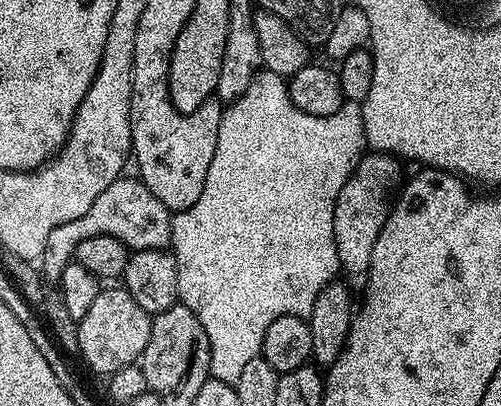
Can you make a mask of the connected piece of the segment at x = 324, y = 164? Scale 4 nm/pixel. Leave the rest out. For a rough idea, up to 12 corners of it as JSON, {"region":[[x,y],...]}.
{"region":[[259,71],[173,213],[178,298],[237,385],[339,275],[361,103]]}

